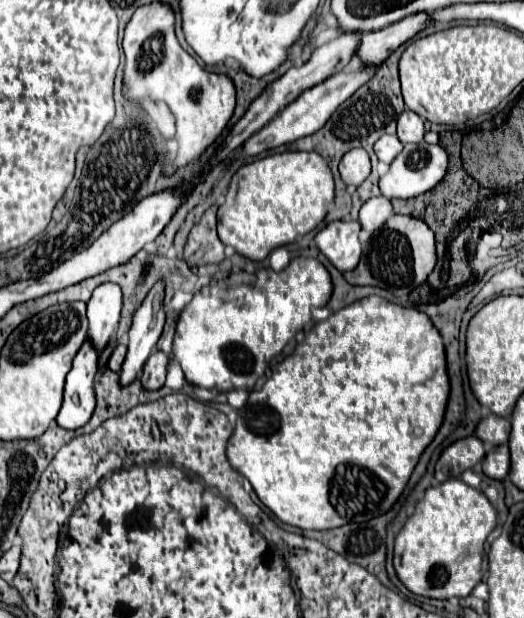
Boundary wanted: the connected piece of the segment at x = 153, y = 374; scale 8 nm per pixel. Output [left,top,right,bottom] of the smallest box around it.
[139,350,169,390]

